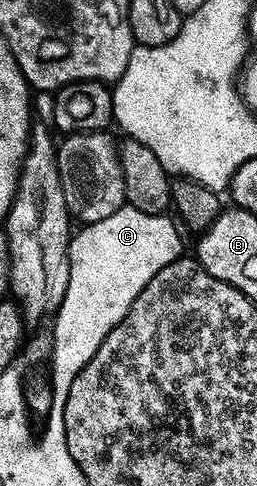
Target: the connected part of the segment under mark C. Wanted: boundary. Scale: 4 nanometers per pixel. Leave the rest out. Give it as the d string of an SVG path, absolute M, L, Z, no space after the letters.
M128 204L109 216L101 217L96 224L73 237L68 252L71 270L66 295L70 297L70 300L67 300L68 306L74 306L76 300L76 308L80 308L88 316L88 324L90 324L86 326L86 334L90 334L88 346L94 346L92 332L98 336L96 346L100 345L100 338L104 338L104 332L110 335L125 320L134 302L157 274L183 257L185 252L183 252L184 244L180 236L181 229L174 220L172 222L169 218L171 217L167 215L143 214L136 207Z

